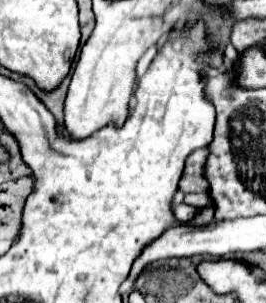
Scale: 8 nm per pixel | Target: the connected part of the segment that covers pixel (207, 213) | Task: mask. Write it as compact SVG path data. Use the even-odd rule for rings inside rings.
M210 206L203 207L200 209L198 214L195 216L194 219L187 223L180 223L181 224L187 224L187 225L202 225L202 224L208 224L212 221L214 217L214 209Z

